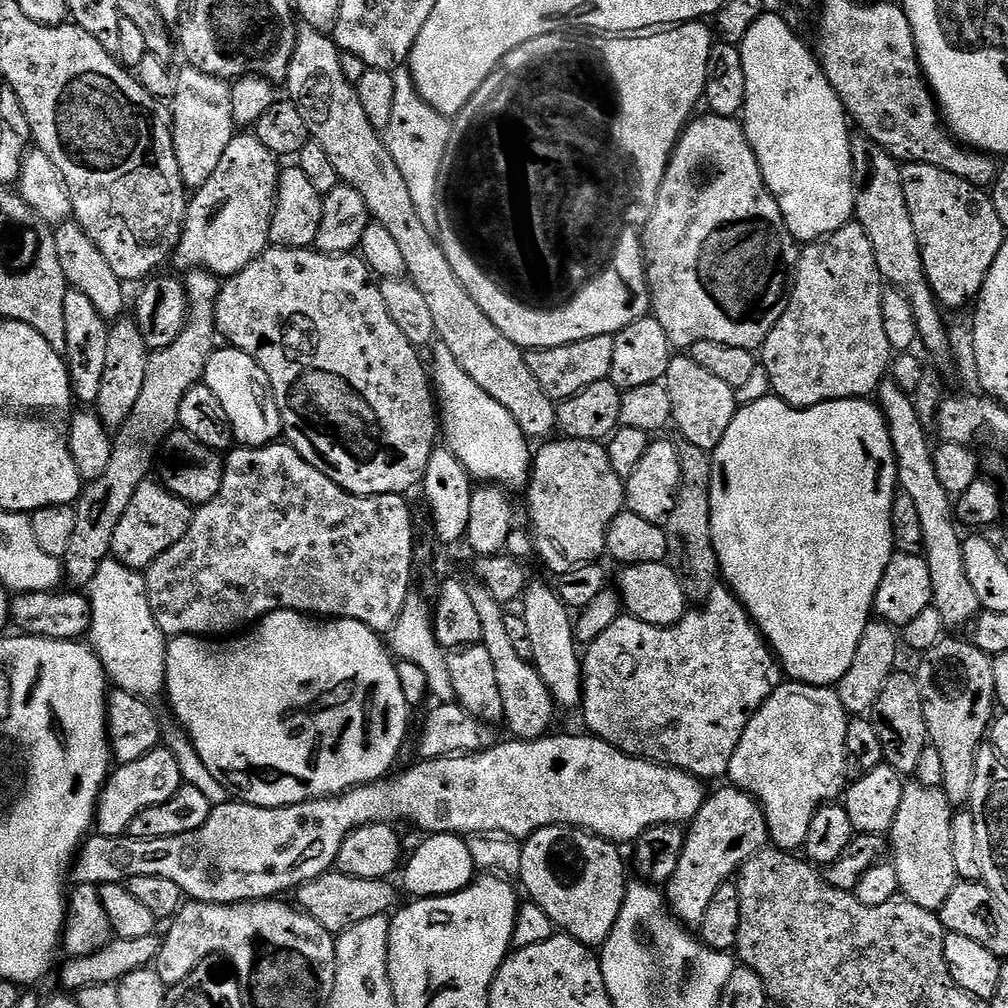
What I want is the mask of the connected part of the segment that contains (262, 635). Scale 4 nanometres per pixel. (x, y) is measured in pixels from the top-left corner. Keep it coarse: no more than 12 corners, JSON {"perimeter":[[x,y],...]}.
{"perimeter":[[357,620],[173,636],[166,700],[237,801],[393,771],[410,706]]}

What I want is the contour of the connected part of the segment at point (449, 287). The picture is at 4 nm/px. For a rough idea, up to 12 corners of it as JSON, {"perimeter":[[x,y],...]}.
{"perimeter":[[329,33],[286,81],[340,183],[399,246],[439,343],[536,442],[556,404],[458,282]]}

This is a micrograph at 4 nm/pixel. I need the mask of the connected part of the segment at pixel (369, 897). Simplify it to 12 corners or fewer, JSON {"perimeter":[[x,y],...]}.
{"perimeter":[[329,870],[295,889],[300,911],[339,934],[388,916],[391,879]]}

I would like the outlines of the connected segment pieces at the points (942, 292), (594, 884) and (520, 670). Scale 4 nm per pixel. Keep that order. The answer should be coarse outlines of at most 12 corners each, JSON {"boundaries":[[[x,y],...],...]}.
{"boundaries":[[[905,164],[902,194],[930,290],[979,297],[1006,229],[991,195]],[[540,828],[527,899],[563,935],[609,943],[630,887],[611,840]],[[468,584],[482,643],[517,740],[552,724],[552,695],[510,646],[505,605]]]}

